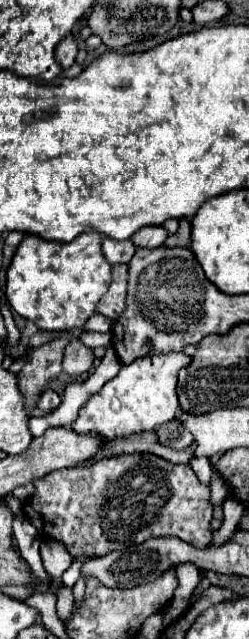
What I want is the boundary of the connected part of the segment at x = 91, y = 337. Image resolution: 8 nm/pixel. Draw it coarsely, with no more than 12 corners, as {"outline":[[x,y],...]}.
{"outline":[[82,332],[80,340],[88,348],[112,344],[110,334]]}

